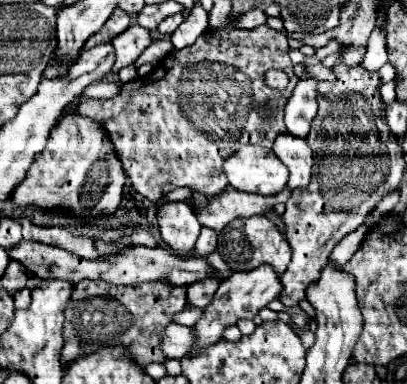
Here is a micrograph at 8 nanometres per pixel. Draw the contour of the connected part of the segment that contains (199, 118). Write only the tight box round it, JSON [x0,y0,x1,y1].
[73,23,297,201]

